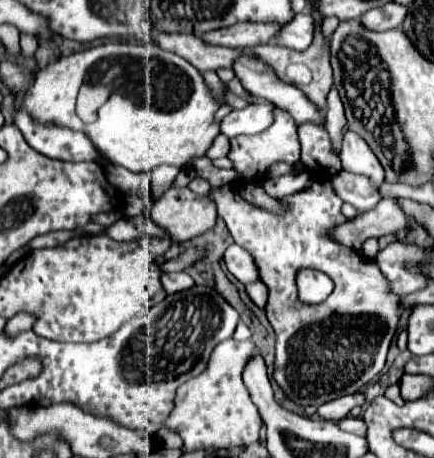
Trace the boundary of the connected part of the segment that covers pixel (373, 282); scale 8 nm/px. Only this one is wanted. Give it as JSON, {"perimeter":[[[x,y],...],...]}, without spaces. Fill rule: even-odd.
{"perimeter":[[[314,181],[300,193],[284,197],[282,199],[286,205],[284,213],[272,213],[258,205],[248,203],[230,185],[212,187],[210,197],[216,201],[218,215],[226,221],[234,241],[254,257],[260,279],[270,291],[266,303],[266,315],[276,333],[274,381],[280,385],[286,397],[300,407],[308,407],[308,405],[322,405],[336,397],[362,391],[362,387],[370,383],[374,377],[378,377],[378,373],[384,369],[386,353],[396,333],[400,317],[400,297],[388,293],[388,283],[384,281],[378,265],[372,259],[366,259],[358,251],[328,239],[328,231],[336,227],[336,223],[346,221],[346,217],[340,213],[342,199],[334,193],[330,181]],[[302,267],[318,269],[334,281],[334,291],[324,303],[306,305],[298,299],[296,273]]]}

